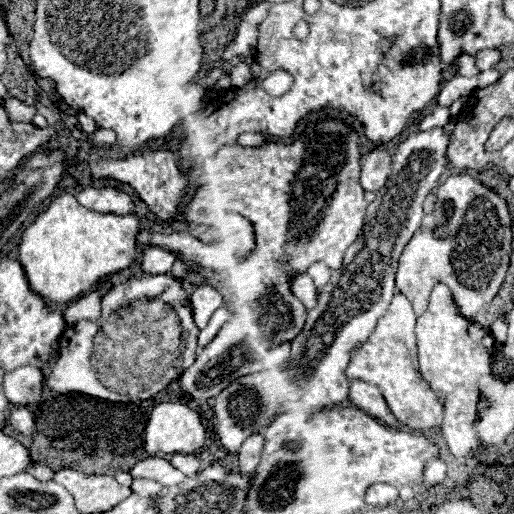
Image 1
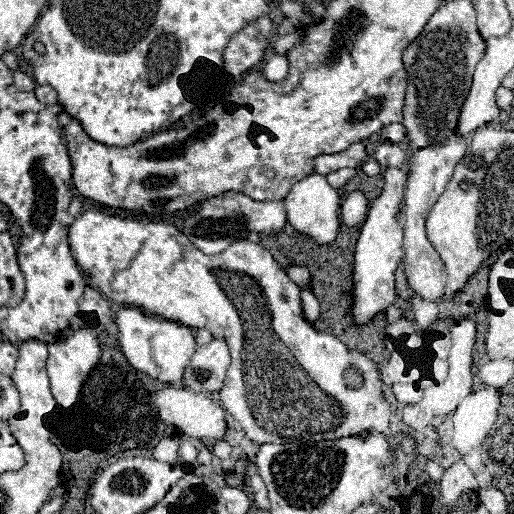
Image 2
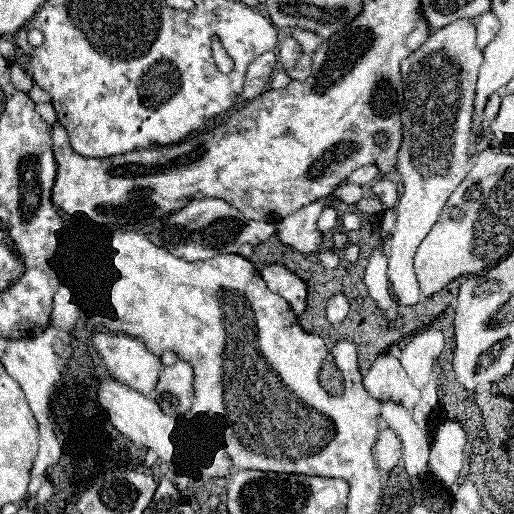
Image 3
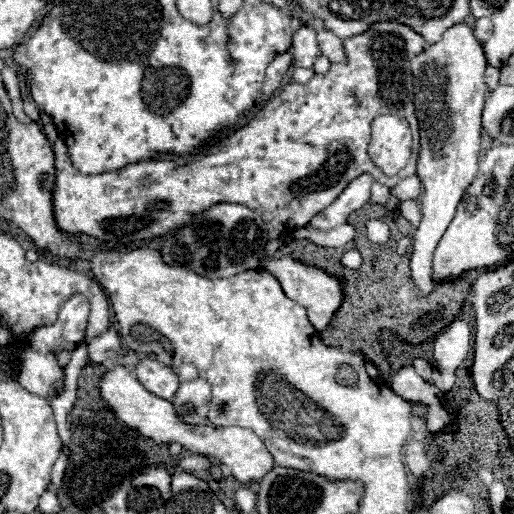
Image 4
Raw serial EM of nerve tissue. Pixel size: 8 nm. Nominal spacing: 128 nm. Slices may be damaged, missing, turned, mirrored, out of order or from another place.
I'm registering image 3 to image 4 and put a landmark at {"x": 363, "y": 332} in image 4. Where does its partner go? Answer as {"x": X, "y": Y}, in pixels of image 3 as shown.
{"x": 345, "y": 322}

